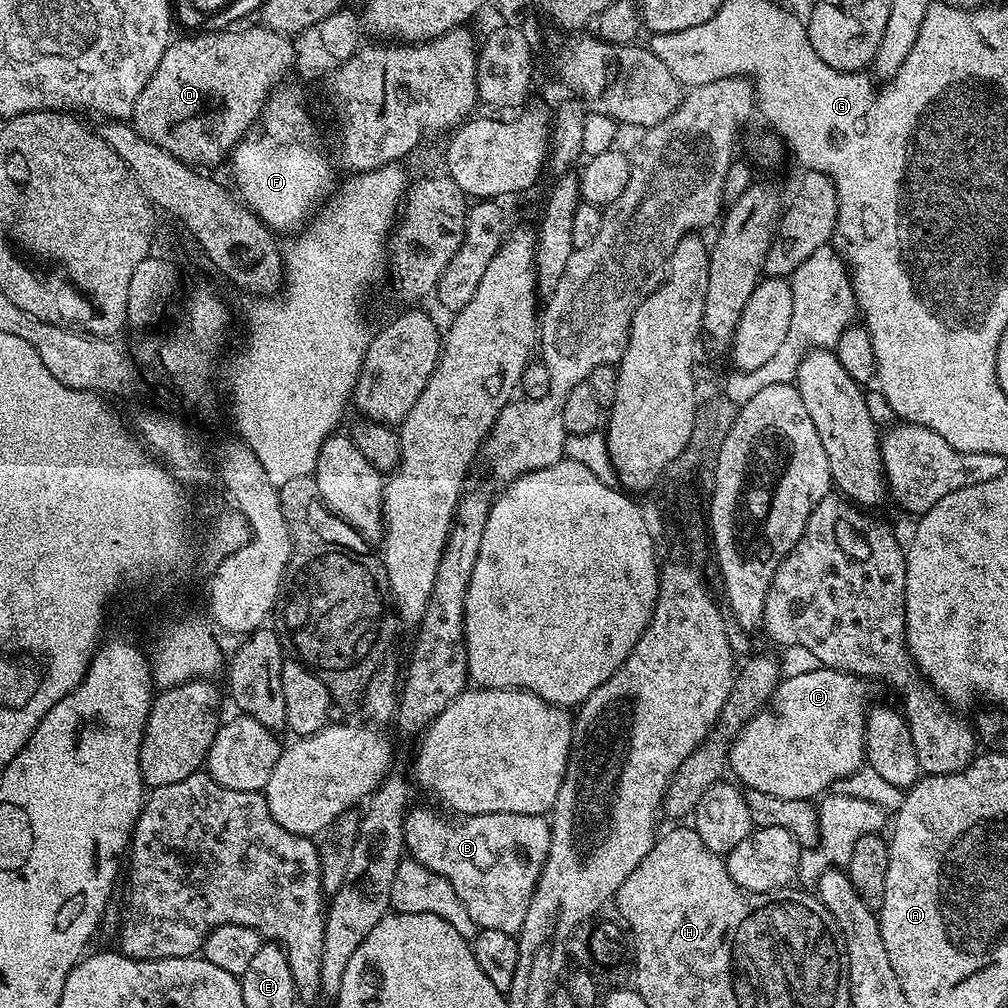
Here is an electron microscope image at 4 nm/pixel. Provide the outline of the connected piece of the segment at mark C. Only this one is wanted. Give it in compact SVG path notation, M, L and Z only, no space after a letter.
M813 666L810 674L783 677L766 707L749 724L744 725L732 741L732 748L728 751L731 775L736 775L735 779L745 789L772 794L777 798L811 801L827 793L836 782L865 763L864 684L863 679L823 666Z

